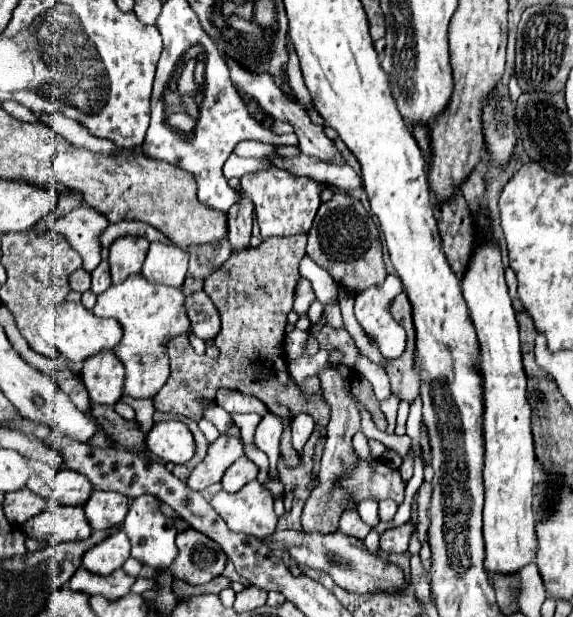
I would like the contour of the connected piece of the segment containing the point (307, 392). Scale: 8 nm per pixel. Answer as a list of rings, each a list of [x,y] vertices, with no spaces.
[[[306,234],[284,240],[268,238],[260,244],[260,248],[252,248],[252,252],[232,254],[220,270],[204,280],[204,292],[212,298],[214,306],[222,310],[222,332],[216,336],[220,356],[202,360],[198,354],[194,354],[186,334],[172,338],[166,346],[172,374],[162,390],[154,396],[156,410],[182,414],[198,422],[202,418],[202,408],[196,402],[198,396],[214,400],[218,386],[238,388],[244,394],[260,398],[270,412],[284,418],[286,432],[282,434],[280,452],[288,466],[296,464],[296,450],[290,442],[290,418],[294,418],[298,412],[310,414],[316,424],[328,424],[330,418],[330,410],[320,398],[318,378],[312,376],[304,384],[296,384],[290,380],[286,370],[284,328],[286,316],[294,304],[296,284],[302,280],[300,260],[304,256]]]

